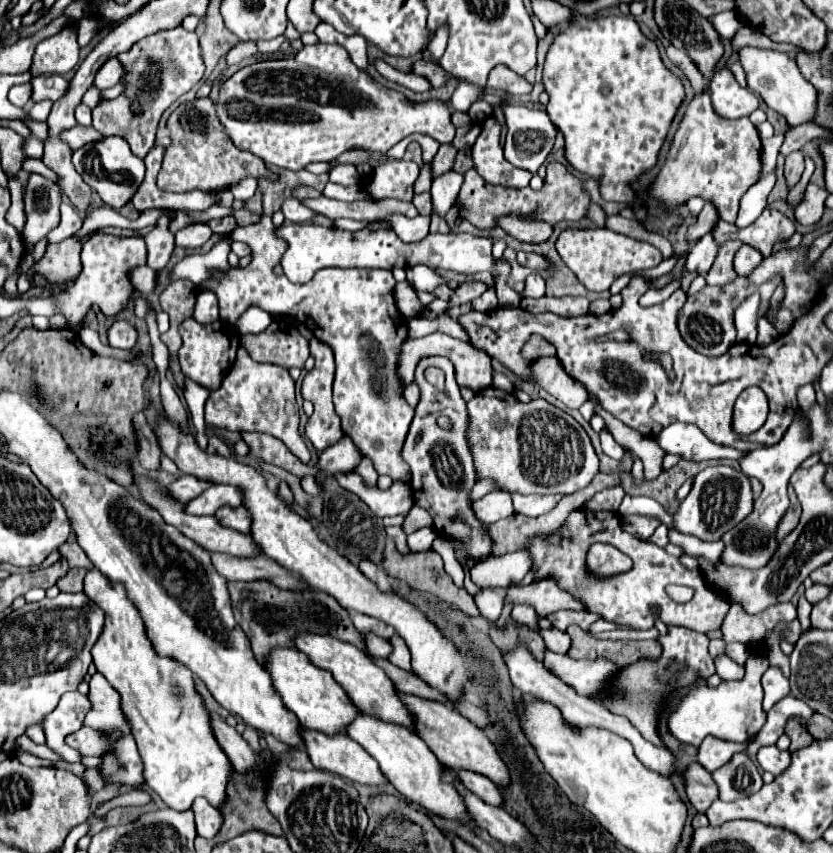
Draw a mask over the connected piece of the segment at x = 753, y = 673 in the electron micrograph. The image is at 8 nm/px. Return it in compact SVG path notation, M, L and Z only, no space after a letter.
M762 649L762 653L750 653L746 661L746 673L738 681L722 681L718 687L710 685L696 685L692 687L684 699L680 701L678 709L670 715L670 733L686 743L696 745L704 741L706 735L714 735L726 741L738 741L748 743L766 723L766 711L762 707L762 675L768 669L768 651Z

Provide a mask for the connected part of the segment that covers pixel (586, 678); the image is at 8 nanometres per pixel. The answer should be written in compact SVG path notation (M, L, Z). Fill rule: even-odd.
M548 649L544 651L544 665L584 697L590 697L596 691L600 691L602 683L614 671L618 671L618 665L602 657L596 661L588 661L588 659L578 661L578 659L570 659L568 655L552 653Z

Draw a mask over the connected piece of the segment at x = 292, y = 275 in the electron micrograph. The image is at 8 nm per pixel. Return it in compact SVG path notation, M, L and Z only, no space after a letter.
M296 223L282 225L278 235L288 241L288 251L282 257L284 275L292 283L306 283L314 277L318 269L324 267L368 267L368 269L410 269L416 265L426 265L432 269L450 269L462 275L476 275L488 271L496 285L496 295L499 308L517 308L524 297L542 297L544 295L544 279L534 271L526 277L524 291L518 293L507 285L510 275L510 263L492 255L492 237L480 237L472 233L428 233L422 241L404 243L394 231L338 231L330 227L320 227L314 223Z

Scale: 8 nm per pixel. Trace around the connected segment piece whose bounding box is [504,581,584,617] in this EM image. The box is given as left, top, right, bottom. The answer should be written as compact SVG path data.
M538 581L530 585L514 585L506 589L504 605L530 605L536 609L538 617L546 617L560 609L572 609L576 605L576 611L584 609L582 603L574 601L574 597L562 589L556 587L554 581Z

